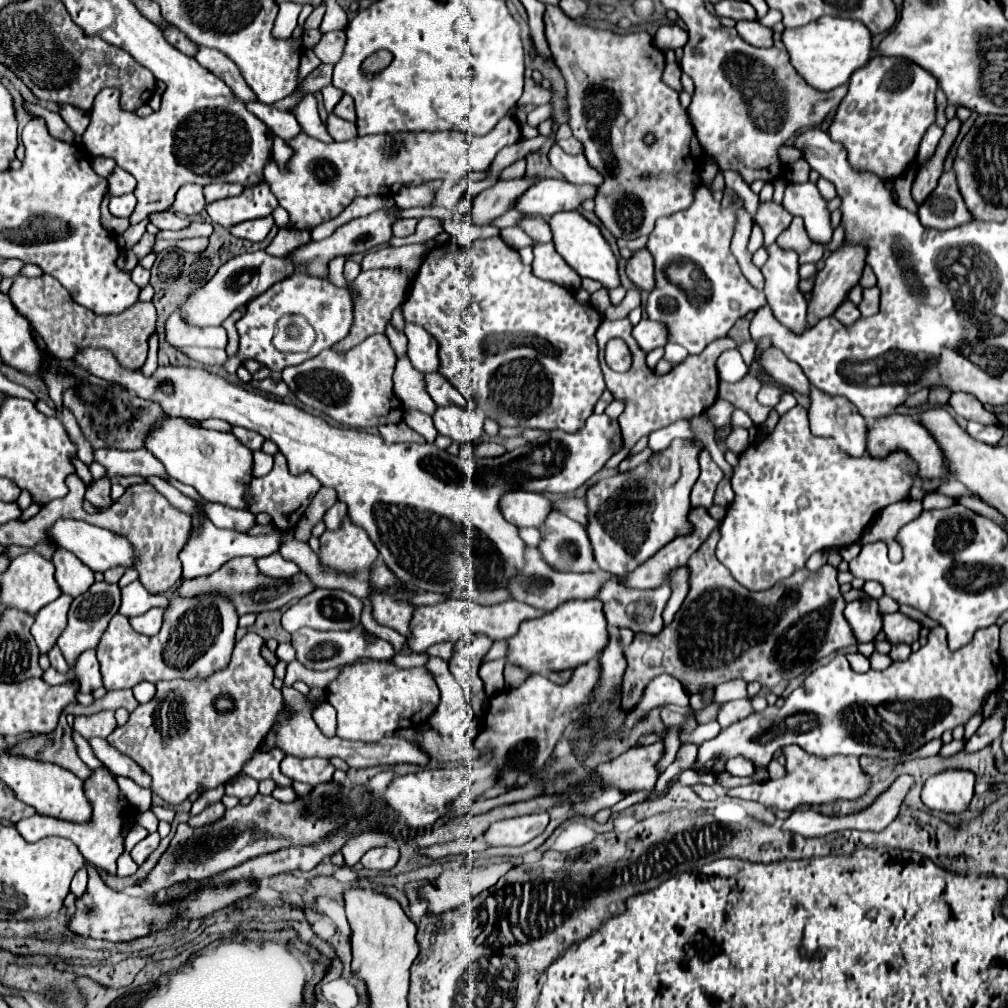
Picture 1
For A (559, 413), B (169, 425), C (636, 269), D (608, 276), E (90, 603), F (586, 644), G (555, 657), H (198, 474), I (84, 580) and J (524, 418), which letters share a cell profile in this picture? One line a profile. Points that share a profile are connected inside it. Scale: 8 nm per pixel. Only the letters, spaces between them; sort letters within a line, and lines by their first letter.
A J
B H
C
D
E
F G
I

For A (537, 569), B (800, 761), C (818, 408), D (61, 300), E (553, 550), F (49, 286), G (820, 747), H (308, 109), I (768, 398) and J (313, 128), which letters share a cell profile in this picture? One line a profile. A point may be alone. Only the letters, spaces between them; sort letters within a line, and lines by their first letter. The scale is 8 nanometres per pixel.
A
B
C
D F
E
G
H J
I

